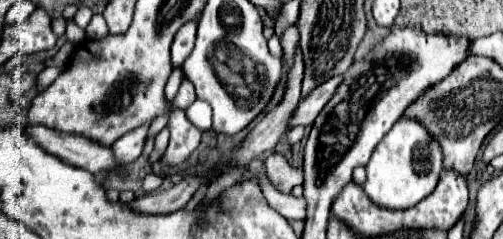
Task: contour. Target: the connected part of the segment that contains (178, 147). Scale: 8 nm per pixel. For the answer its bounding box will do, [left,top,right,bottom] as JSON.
[164,110,202,166]

